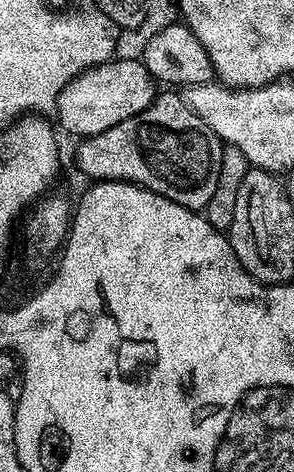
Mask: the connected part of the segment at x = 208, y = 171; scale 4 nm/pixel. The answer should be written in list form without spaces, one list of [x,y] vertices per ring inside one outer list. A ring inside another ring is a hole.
[[[164,90],[157,95],[142,114],[134,114],[134,118],[126,118],[126,122],[118,122],[118,126],[110,126],[110,130],[102,130],[102,134],[90,136],[79,141],[76,148],[76,164],[97,180],[127,180],[129,184],[141,184],[151,192],[162,194],[174,202],[187,208],[202,210],[214,198],[214,186],[218,186],[218,170],[222,170],[222,154],[225,145],[216,137],[214,130],[190,110],[183,95],[176,96],[172,90]]]

